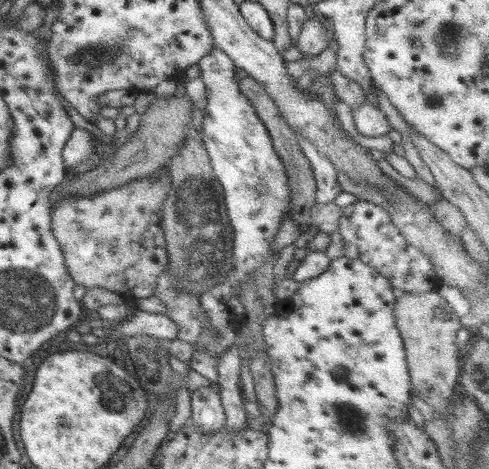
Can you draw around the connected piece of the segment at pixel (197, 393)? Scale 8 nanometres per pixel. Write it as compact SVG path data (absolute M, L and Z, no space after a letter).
M202 386L202 388L198 388L198 390L191 391L191 407L192 415L188 421L193 422L193 425L198 428L201 433L213 435L225 426L227 418L217 387Z

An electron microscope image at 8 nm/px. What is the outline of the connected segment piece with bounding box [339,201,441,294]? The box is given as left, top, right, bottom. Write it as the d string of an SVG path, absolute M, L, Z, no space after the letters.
M357 201L342 208L339 220L339 232L344 241L344 254L348 258L358 259L375 268L385 276L397 292L408 291L414 294L436 290L441 285L433 264L418 248L412 248L404 236L397 230L384 207Z

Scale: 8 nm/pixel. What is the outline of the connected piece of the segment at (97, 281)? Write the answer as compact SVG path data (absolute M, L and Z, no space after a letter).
M165 175L160 178L160 180L145 177L124 183L109 191L102 191L101 193L85 197L64 197L62 200L59 200L51 210L51 231L53 232L56 241L60 244L66 268L68 269L69 275L74 279L75 284L81 284L86 289L105 288L106 290L117 292L125 297L127 302L136 298L148 298L149 296L154 295L158 284L158 277L167 267L167 262L169 262L167 250L165 249L164 231L162 229L162 203L167 200L170 189L170 177Z

